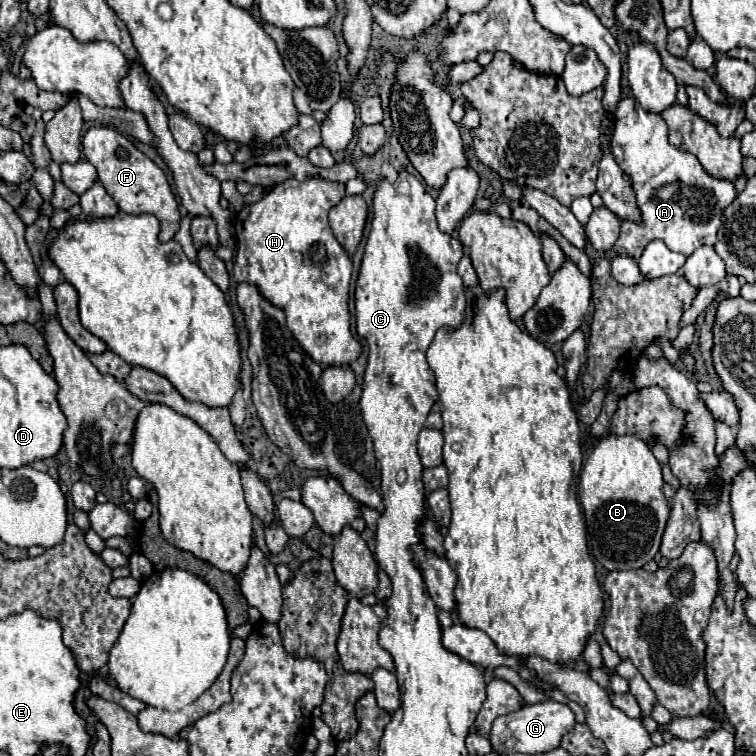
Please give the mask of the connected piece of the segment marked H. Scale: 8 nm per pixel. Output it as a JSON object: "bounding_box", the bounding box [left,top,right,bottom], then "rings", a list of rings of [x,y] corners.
{"bounding_box":[232,179,362,367],"rings":[[[288,179],[268,191],[258,203],[246,205],[236,217],[236,259],[232,277],[238,283],[256,283],[276,307],[286,313],[288,329],[304,347],[304,351],[322,367],[350,365],[362,353],[362,345],[352,337],[348,293],[352,277],[352,261],[344,247],[328,227],[328,211],[346,195],[342,183],[326,179],[296,181]]]}

